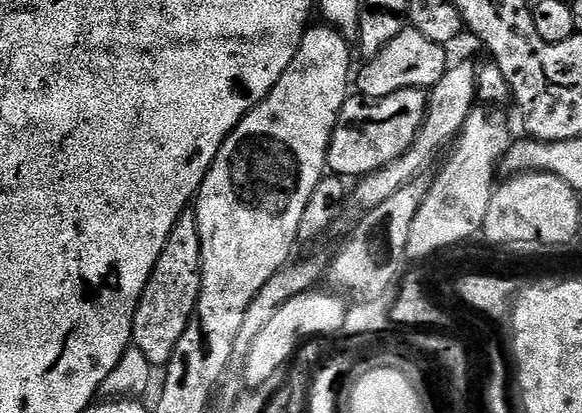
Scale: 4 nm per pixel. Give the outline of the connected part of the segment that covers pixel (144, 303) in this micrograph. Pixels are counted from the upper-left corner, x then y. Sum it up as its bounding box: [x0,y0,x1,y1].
[132,209,201,369]

